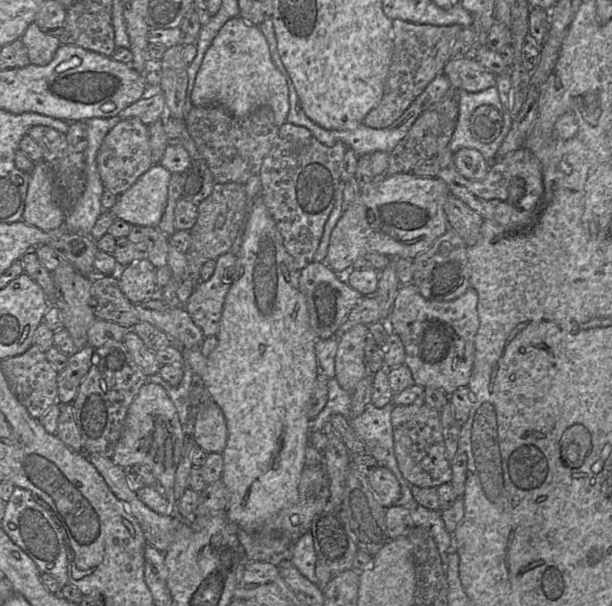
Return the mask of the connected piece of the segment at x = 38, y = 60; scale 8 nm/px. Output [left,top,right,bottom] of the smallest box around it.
[21,22,61,66]

